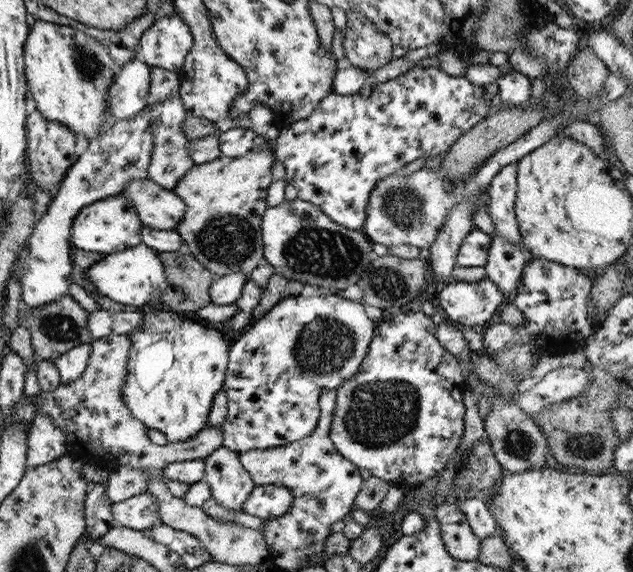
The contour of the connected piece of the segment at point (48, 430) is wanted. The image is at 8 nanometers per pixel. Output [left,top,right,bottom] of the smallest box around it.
[26,411,67,467]

